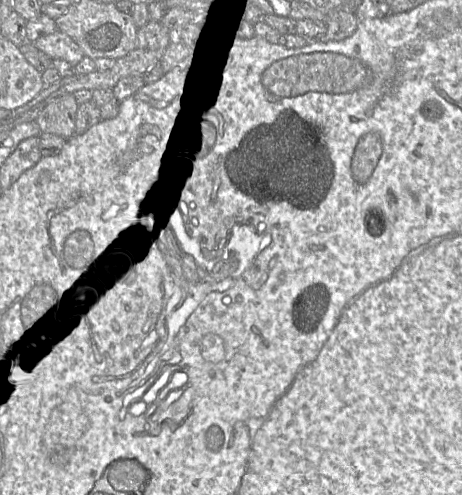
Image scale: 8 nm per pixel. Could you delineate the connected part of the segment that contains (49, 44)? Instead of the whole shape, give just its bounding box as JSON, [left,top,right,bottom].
[33,29,85,66]

